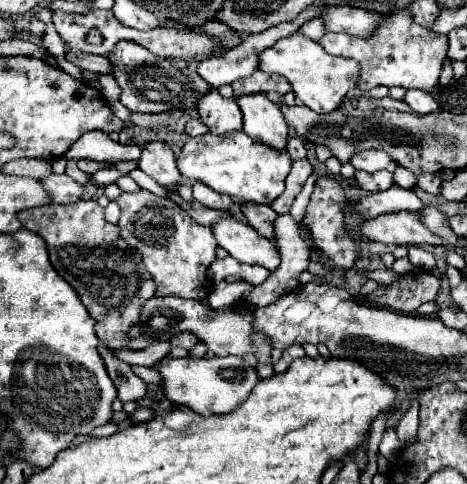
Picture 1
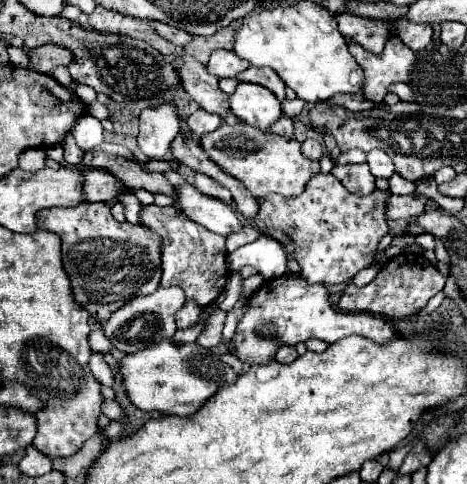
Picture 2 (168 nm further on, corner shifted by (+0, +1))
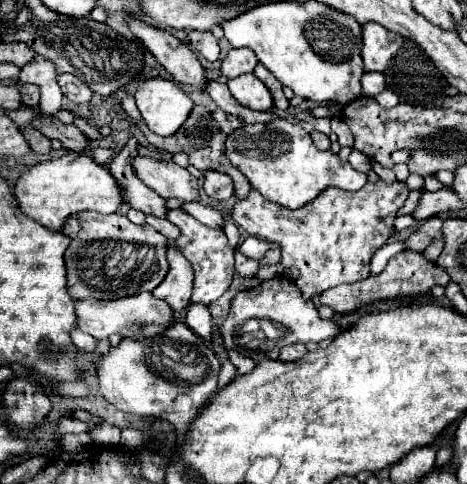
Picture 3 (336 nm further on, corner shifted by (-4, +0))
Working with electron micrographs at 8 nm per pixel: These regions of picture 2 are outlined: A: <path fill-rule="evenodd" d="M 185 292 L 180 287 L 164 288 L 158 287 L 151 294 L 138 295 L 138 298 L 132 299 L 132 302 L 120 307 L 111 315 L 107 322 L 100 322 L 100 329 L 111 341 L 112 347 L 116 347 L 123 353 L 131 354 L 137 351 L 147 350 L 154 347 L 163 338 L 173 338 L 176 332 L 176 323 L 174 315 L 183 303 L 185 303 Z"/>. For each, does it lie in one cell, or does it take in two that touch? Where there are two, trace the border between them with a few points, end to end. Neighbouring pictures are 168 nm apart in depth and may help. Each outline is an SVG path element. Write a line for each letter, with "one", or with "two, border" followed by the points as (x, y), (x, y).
A: one

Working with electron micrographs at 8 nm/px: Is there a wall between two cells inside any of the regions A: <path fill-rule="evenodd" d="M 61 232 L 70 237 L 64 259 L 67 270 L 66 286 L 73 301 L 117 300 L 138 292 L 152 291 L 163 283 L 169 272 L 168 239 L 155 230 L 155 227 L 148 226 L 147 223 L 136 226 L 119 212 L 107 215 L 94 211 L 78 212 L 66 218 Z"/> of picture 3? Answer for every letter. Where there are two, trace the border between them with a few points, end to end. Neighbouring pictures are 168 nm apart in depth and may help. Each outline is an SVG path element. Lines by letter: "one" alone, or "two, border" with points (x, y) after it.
A: one

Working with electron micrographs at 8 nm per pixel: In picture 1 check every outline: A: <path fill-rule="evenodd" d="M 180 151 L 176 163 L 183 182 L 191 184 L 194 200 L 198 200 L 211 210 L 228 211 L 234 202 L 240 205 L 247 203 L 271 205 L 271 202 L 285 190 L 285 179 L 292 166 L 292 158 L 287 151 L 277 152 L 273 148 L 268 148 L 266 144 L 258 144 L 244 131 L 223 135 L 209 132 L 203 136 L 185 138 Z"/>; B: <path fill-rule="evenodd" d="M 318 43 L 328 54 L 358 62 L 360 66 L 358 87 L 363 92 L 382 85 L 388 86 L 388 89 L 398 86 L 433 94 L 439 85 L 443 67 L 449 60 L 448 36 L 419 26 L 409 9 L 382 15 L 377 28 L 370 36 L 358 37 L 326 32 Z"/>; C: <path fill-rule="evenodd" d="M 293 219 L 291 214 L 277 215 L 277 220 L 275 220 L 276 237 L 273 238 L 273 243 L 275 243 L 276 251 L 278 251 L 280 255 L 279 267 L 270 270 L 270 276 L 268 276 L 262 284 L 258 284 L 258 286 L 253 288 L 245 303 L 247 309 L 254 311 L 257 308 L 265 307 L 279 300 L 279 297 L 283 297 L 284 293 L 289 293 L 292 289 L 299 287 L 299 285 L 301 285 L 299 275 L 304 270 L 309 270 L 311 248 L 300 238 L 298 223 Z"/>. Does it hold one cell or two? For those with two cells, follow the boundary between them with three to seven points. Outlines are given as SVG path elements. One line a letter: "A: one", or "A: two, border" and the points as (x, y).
A: two, border (191, 184), (196, 181), (204, 183), (214, 191), (228, 195), (234, 201)
B: one
C: one

